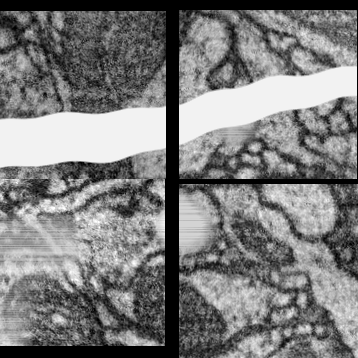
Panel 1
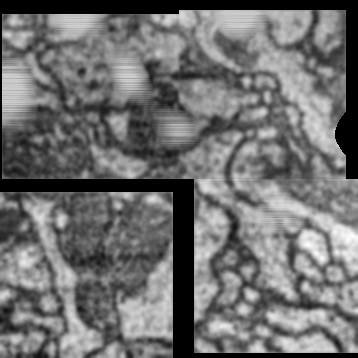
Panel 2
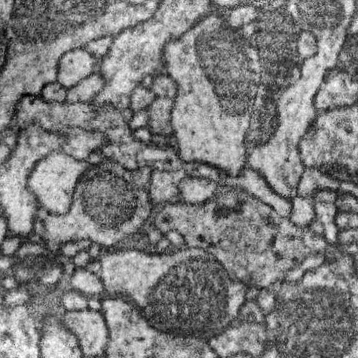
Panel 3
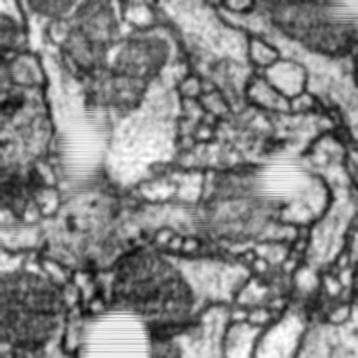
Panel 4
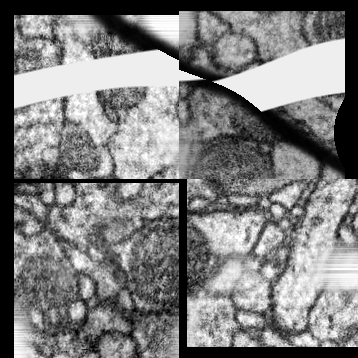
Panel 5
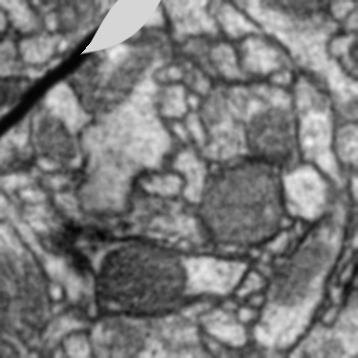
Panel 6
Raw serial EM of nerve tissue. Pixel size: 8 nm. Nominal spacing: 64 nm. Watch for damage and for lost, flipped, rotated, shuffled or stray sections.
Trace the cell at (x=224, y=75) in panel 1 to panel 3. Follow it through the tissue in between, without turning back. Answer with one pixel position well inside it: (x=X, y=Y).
(x=163, y=85)

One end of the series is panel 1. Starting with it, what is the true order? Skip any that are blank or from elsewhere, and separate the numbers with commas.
1, 2, 3, 4, 5, 6

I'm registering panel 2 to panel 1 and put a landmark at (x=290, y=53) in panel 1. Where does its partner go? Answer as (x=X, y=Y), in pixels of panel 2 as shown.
(x=300, y=237)

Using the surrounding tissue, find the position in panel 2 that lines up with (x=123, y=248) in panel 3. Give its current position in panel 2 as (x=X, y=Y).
(x=220, y=77)

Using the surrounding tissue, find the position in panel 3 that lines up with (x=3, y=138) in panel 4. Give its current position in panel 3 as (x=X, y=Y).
(x=352, y=158)

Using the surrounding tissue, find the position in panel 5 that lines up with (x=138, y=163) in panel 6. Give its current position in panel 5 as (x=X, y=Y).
(x=158, y=164)

